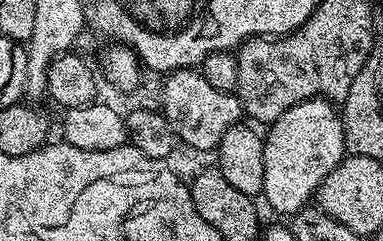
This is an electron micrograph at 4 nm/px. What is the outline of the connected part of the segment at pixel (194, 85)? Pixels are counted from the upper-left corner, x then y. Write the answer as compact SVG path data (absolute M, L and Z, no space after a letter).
M197 67L178 68L169 73L162 84L162 104L160 110L168 118L175 137L190 148L206 152L217 149L220 138L230 125L243 119L242 103L234 92L216 90L204 78Z

